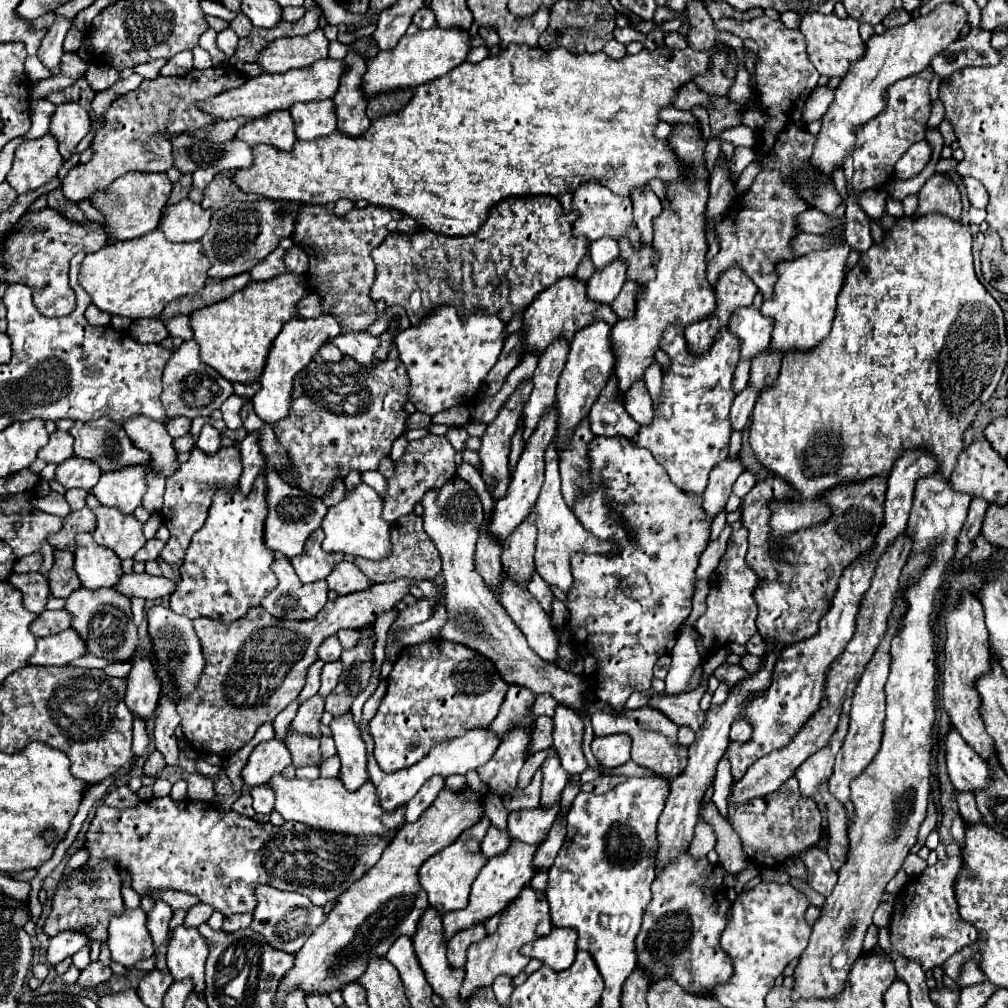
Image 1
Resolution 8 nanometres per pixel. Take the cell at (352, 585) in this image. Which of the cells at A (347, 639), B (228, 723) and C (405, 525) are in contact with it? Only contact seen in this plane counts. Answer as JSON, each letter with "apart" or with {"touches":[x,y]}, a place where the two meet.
{"A":"apart","B":{"touches":[355,591]},"C":{"touches":[362,572]}}

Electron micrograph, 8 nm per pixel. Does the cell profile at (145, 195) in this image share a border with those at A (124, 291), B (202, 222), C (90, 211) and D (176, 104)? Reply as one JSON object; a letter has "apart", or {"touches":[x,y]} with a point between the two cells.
{"A":{"touches":[137,237]},"B":{"touches":[162,216]},"C":{"touches":[99,212]},"D":{"touches":[123,175]}}

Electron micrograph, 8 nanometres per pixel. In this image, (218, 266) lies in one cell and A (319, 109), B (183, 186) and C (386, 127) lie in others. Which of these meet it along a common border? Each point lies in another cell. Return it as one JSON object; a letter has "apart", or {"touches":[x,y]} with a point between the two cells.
{"A":"apart","B":"apart","C":{"touches":[271,199]}}

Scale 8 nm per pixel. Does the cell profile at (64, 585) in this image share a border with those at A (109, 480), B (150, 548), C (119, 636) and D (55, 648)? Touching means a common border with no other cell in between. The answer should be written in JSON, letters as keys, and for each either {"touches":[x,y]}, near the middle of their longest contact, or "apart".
{"A":"apart","B":"apart","C":{"touches":[73,591]},"D":"apart"}

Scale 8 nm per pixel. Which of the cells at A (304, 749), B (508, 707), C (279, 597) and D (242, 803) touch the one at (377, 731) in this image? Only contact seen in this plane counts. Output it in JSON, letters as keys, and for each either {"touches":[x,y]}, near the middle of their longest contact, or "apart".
{"A":"apart","B":{"touches":[499,707]},"C":"apart","D":"apart"}

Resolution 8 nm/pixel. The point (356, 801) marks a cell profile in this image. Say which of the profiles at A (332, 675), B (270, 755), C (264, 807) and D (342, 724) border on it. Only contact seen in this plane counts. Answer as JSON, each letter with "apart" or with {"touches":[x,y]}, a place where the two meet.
{"A":"apart","B":{"touches":[272,776]},"C":{"touches":[274,794]},"D":{"touches":[351,791]}}

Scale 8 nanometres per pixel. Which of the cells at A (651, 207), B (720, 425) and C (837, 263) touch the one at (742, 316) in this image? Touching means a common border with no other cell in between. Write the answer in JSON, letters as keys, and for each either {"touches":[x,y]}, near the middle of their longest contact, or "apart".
{"A":"apart","B":{"touches":[739,358]},"C":{"touches":[771,328]}}

